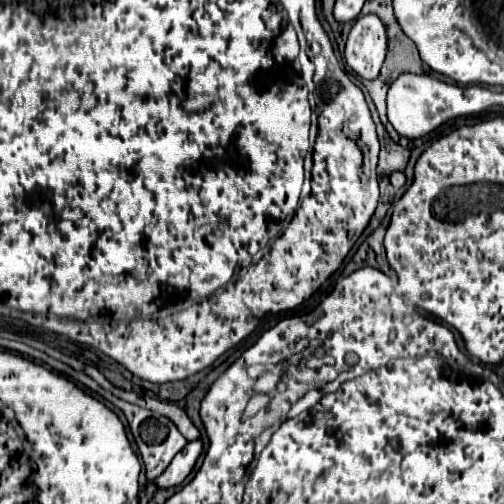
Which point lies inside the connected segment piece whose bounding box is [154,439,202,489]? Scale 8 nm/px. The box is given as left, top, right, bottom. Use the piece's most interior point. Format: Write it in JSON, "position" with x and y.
{"position":[179,469]}

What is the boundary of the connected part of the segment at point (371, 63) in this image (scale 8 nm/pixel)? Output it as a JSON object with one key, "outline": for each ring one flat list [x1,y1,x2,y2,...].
{"outline":[[378,15,356,19,346,41,344,57,362,79,372,81,380,75,380,67,386,57,386,27]]}

